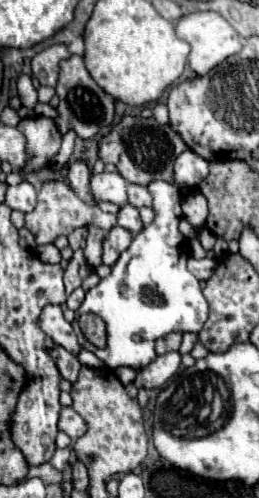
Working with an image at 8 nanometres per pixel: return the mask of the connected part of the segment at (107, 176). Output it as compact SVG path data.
M100 173L100 175L92 175L90 181L92 187L92 195L98 201L110 201L116 205L124 205L126 203L126 179L120 173Z

